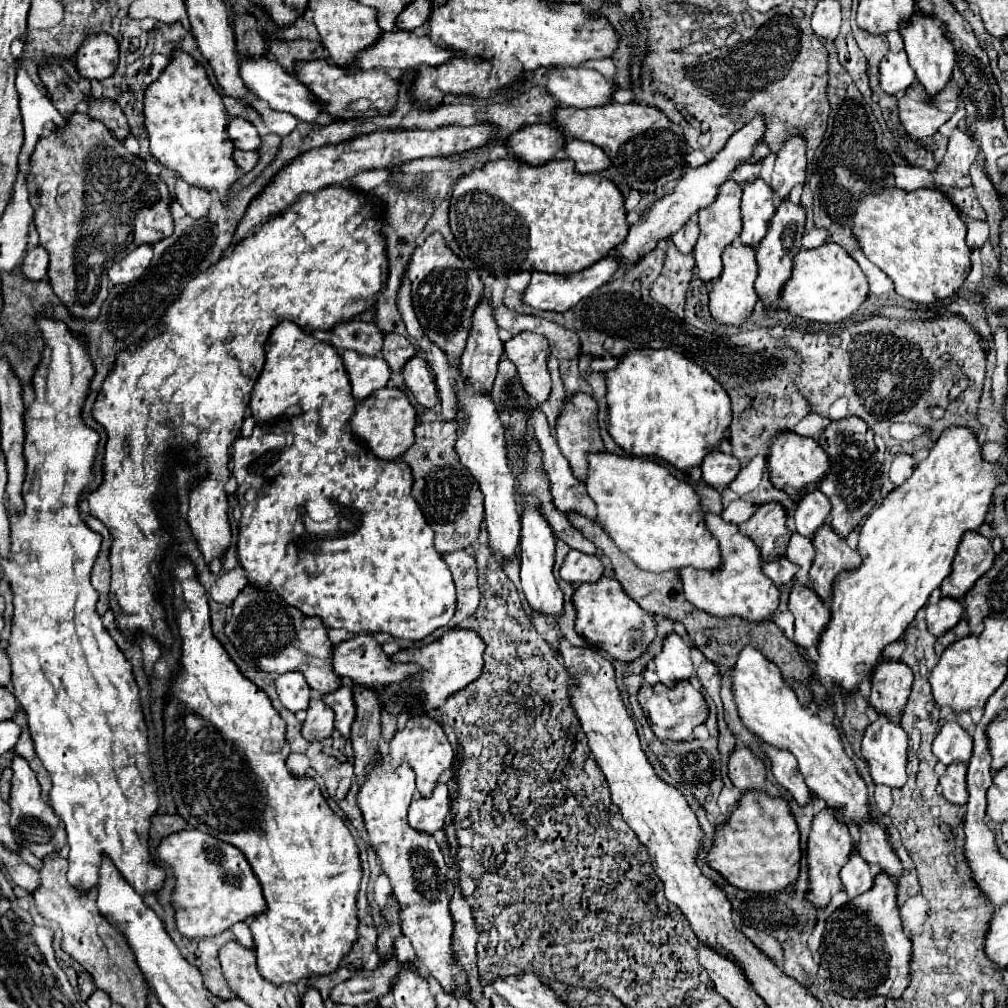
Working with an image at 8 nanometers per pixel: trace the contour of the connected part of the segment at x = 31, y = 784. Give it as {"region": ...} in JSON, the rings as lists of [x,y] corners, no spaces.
{"region":[[[20,755],[14,757],[12,771],[14,771],[14,777],[12,777],[12,793],[10,793],[10,807],[12,807],[10,825],[14,829],[16,841],[22,847],[30,849],[30,853],[36,855],[38,859],[44,859],[50,853],[58,853],[66,845],[66,831],[64,831],[62,819],[54,813],[50,803],[42,801],[36,773],[30,769],[30,765],[24,757],[20,757]]]}

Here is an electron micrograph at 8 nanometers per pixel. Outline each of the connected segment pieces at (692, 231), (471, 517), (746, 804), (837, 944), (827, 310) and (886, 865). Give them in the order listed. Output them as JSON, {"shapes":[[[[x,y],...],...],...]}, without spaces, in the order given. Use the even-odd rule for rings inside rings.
{"shapes":[[[[692,217],[690,221],[686,221],[686,225],[676,231],[670,239],[674,241],[674,245],[678,247],[678,251],[682,253],[692,253],[692,245],[696,243],[698,237],[698,229],[696,229],[696,217]]],[[[432,421],[418,423],[414,445],[402,455],[414,475],[412,497],[420,505],[428,525],[436,533],[438,553],[450,553],[456,549],[468,549],[480,533],[484,519],[484,497],[476,485],[476,479],[456,461],[456,421]]],[[[748,791],[738,799],[736,809],[728,815],[722,829],[716,829],[712,847],[708,851],[706,863],[716,869],[730,885],[744,889],[744,891],[758,891],[770,893],[776,889],[788,887],[798,877],[800,869],[800,845],[798,845],[798,827],[790,813],[790,805],[784,797],[772,797],[766,791]]],[[[882,873],[874,887],[860,897],[836,909],[826,919],[826,931],[820,945],[820,975],[830,981],[830,989],[842,997],[868,999],[874,995],[900,999],[910,985],[910,947],[902,929],[896,905],[896,885]]],[[[824,243],[816,249],[802,249],[794,257],[794,271],[782,289],[782,299],[792,315],[818,323],[836,323],[848,319],[868,299],[868,281],[860,265],[840,245]]],[[[876,821],[860,829],[860,857],[868,865],[878,865],[882,873],[894,879],[902,877],[902,865],[890,845],[890,837]]]]}

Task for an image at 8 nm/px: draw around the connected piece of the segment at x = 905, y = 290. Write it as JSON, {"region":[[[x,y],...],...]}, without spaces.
{"region":[[[884,189],[882,193],[868,193],[868,195],[862,195],[860,197],[860,203],[856,207],[856,215],[852,219],[852,235],[856,237],[860,249],[864,251],[866,259],[872,261],[876,267],[880,267],[892,281],[894,281],[894,289],[898,295],[902,295],[904,299],[910,299],[910,301],[916,301],[916,303],[932,303],[932,301],[940,301],[940,299],[948,299],[952,297],[960,287],[962,283],[966,281],[968,273],[970,273],[970,247],[966,245],[966,225],[962,223],[962,219],[958,217],[958,211],[954,209],[952,201],[938,189],[916,189],[916,191],[902,191],[902,189]]]}

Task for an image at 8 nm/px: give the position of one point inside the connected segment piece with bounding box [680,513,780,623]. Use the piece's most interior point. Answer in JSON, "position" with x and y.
{"position":[739,587]}

